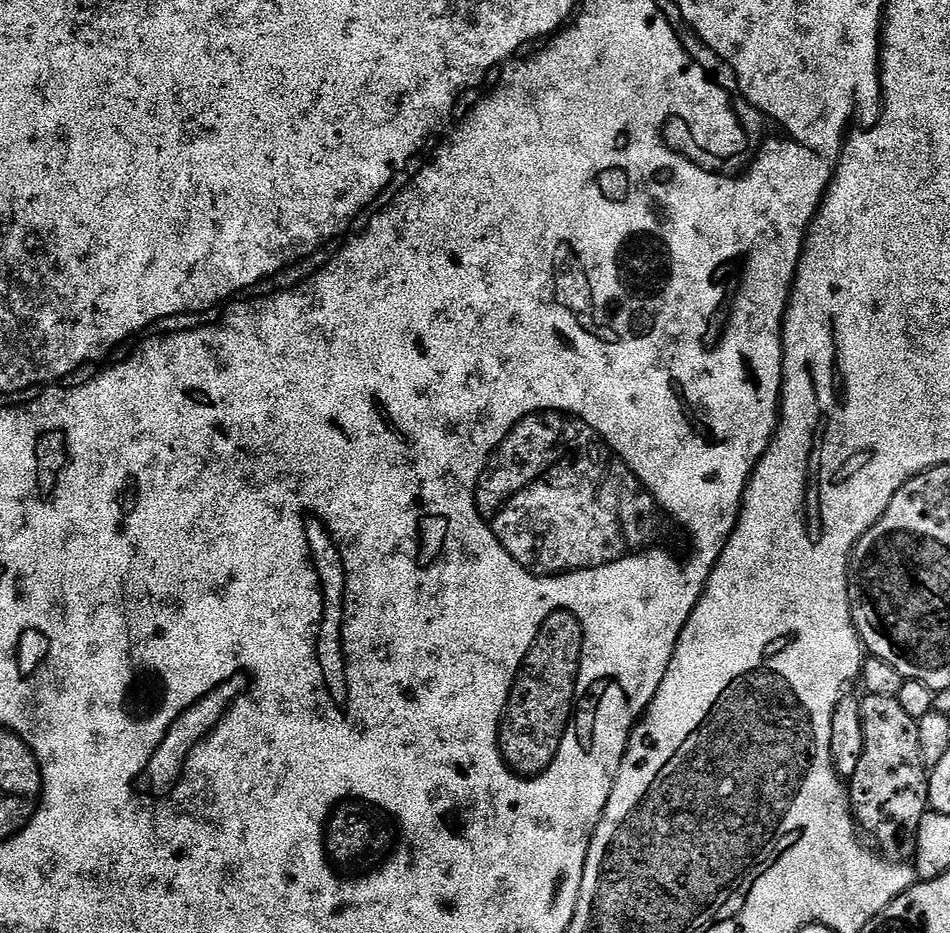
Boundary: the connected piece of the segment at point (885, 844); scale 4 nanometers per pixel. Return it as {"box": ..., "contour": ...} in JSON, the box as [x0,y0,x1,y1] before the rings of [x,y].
{"box":[850,695,928,858],"contour":[[[865,695],[860,700],[862,710],[862,759],[858,762],[858,770],[850,777],[850,799],[852,814],[856,818],[859,831],[872,835],[871,843],[885,857],[908,858],[916,851],[916,831],[918,822],[922,822],[928,806],[928,774],[922,762],[922,750],[918,746],[918,726],[916,720],[906,714],[897,698],[878,698]]]}

